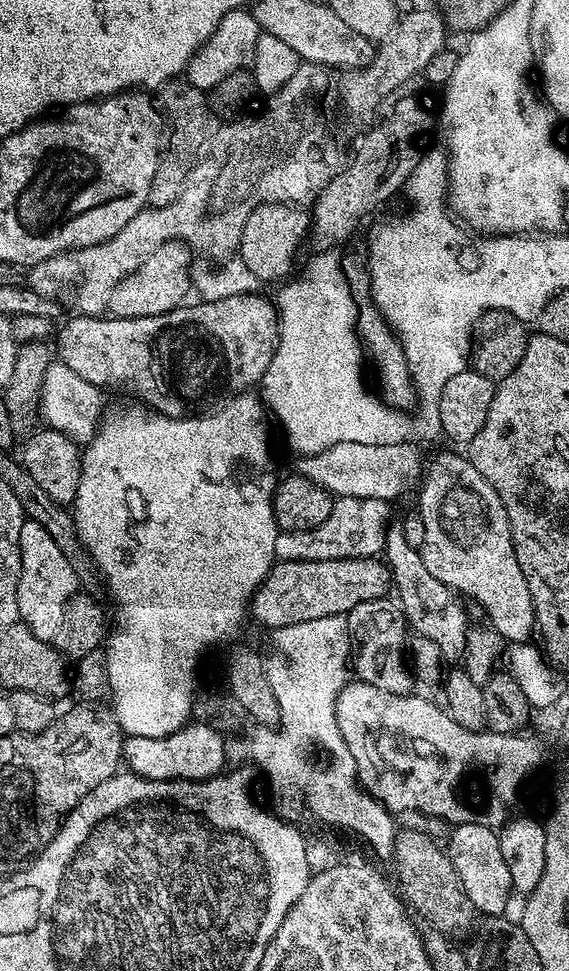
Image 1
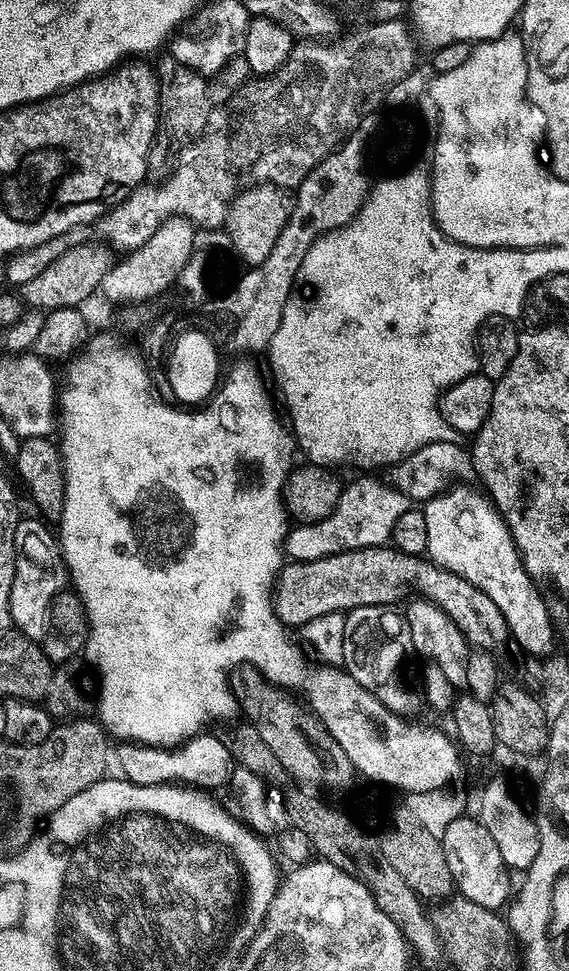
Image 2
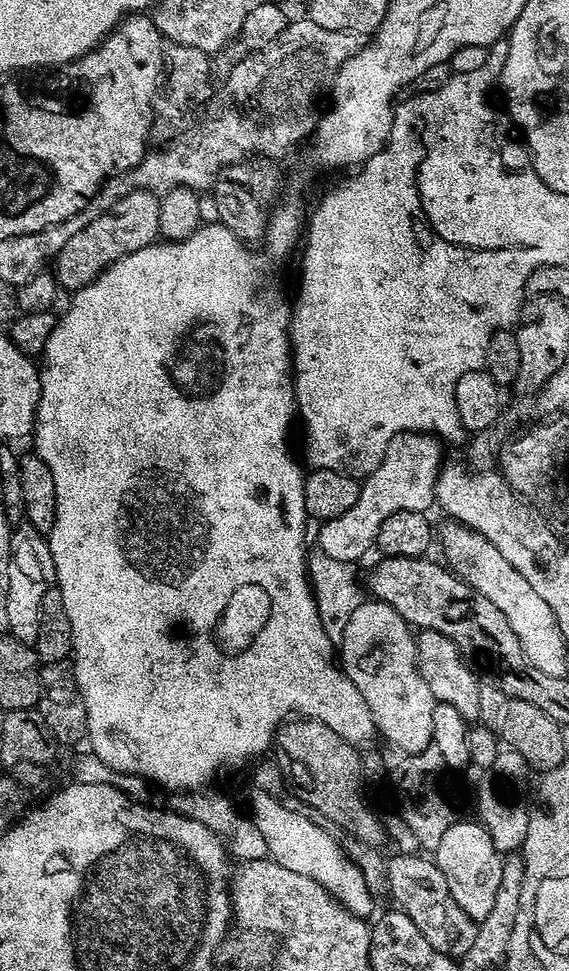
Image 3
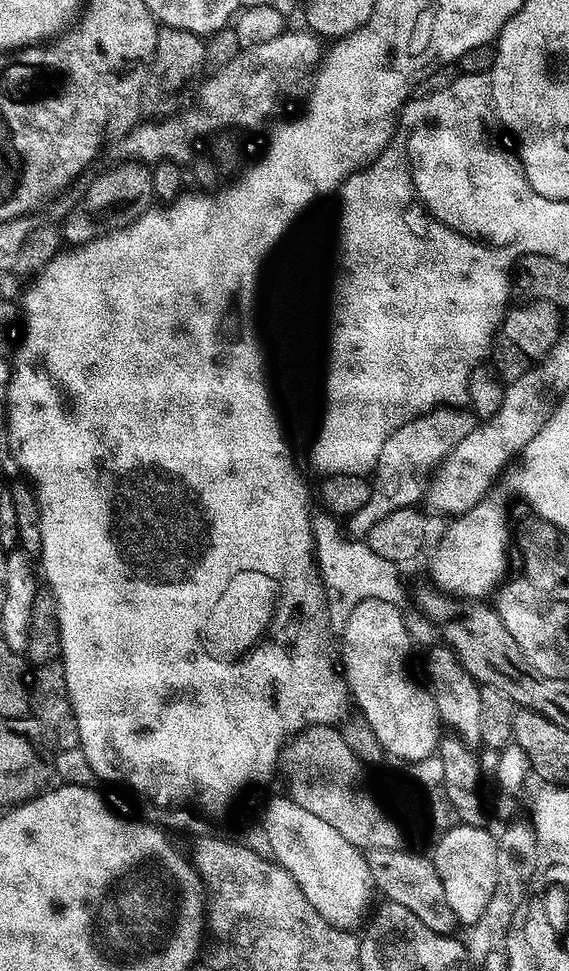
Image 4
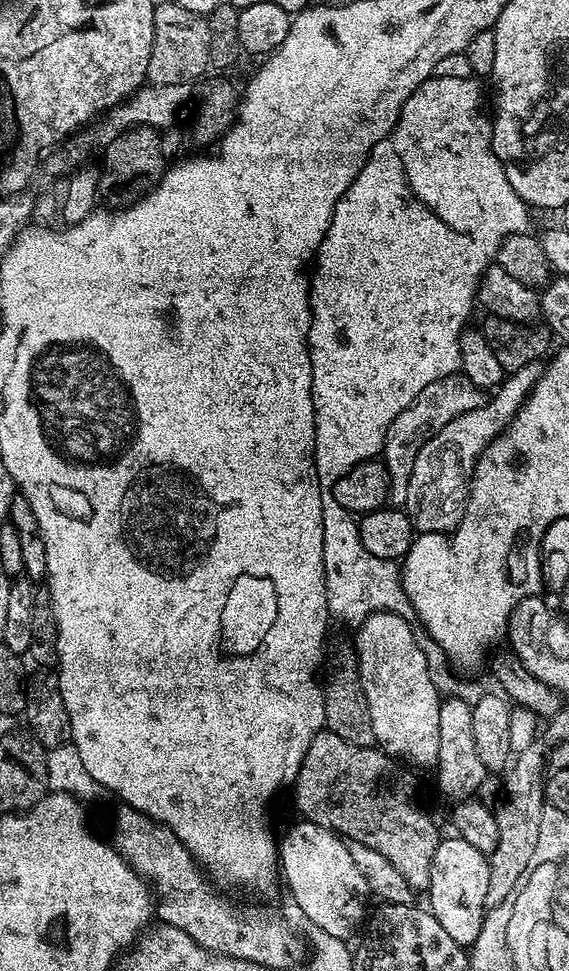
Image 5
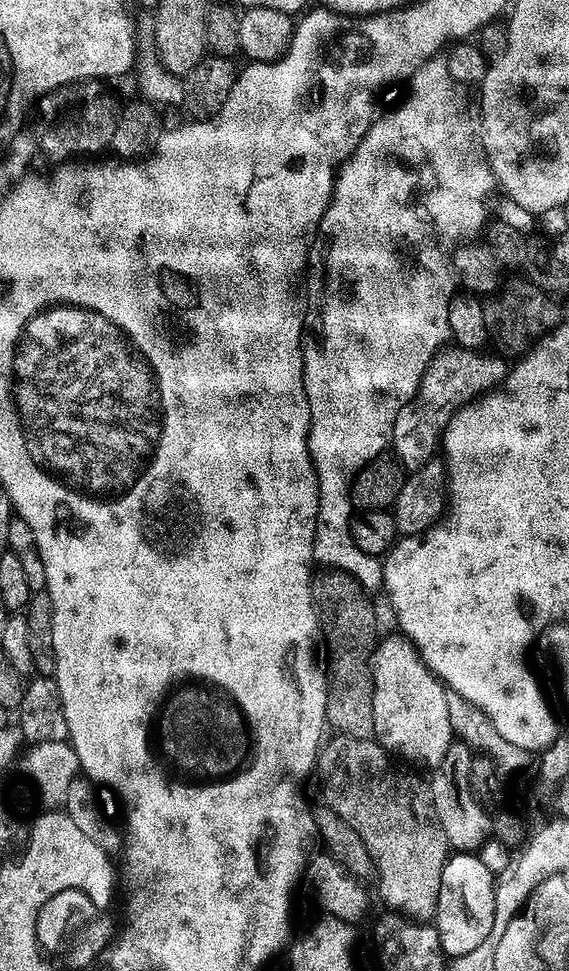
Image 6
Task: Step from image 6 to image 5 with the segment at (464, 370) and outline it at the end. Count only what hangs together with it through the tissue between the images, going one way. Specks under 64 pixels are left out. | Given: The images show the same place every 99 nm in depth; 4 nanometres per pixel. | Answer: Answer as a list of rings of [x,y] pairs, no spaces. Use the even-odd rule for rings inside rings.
[[[453,374],[442,377],[438,382],[426,386],[426,390],[415,400],[415,402],[389,426],[388,433],[384,439],[384,451],[382,462],[388,468],[388,473],[392,479],[392,490],[390,500],[393,505],[403,505],[406,498],[406,490],[410,482],[410,474],[414,470],[414,458],[418,458],[418,450],[438,430],[442,430],[454,418],[459,418],[461,414],[467,414],[469,410],[478,410],[486,399],[485,389],[474,386],[474,382],[467,380],[462,374]]]

